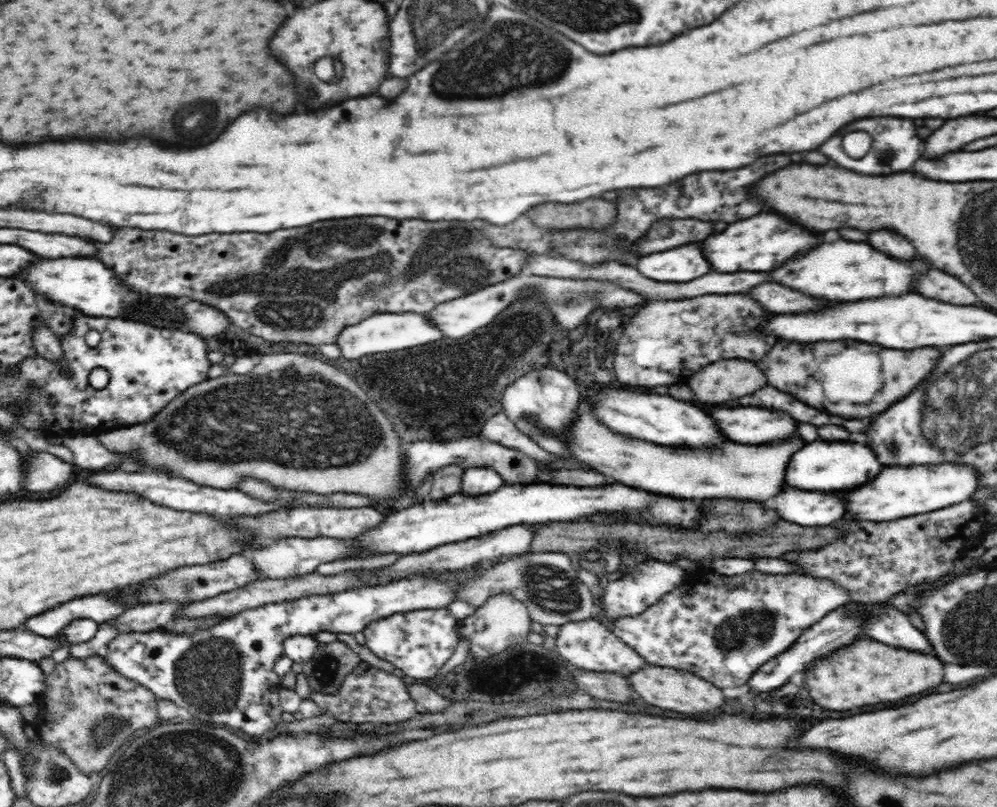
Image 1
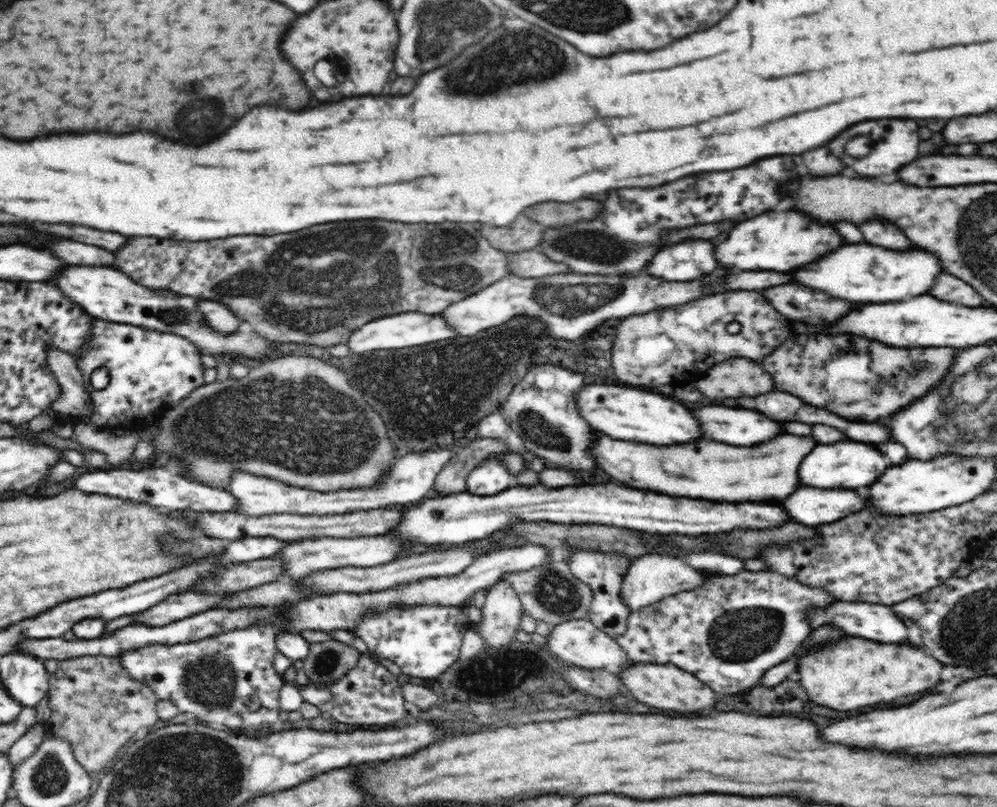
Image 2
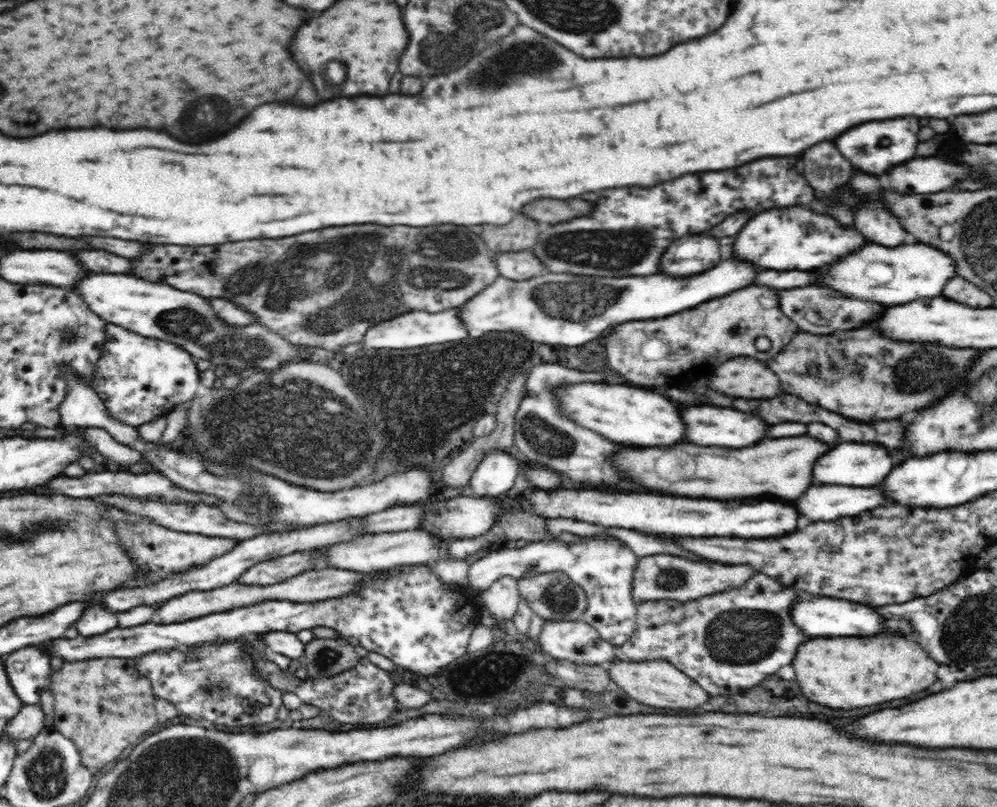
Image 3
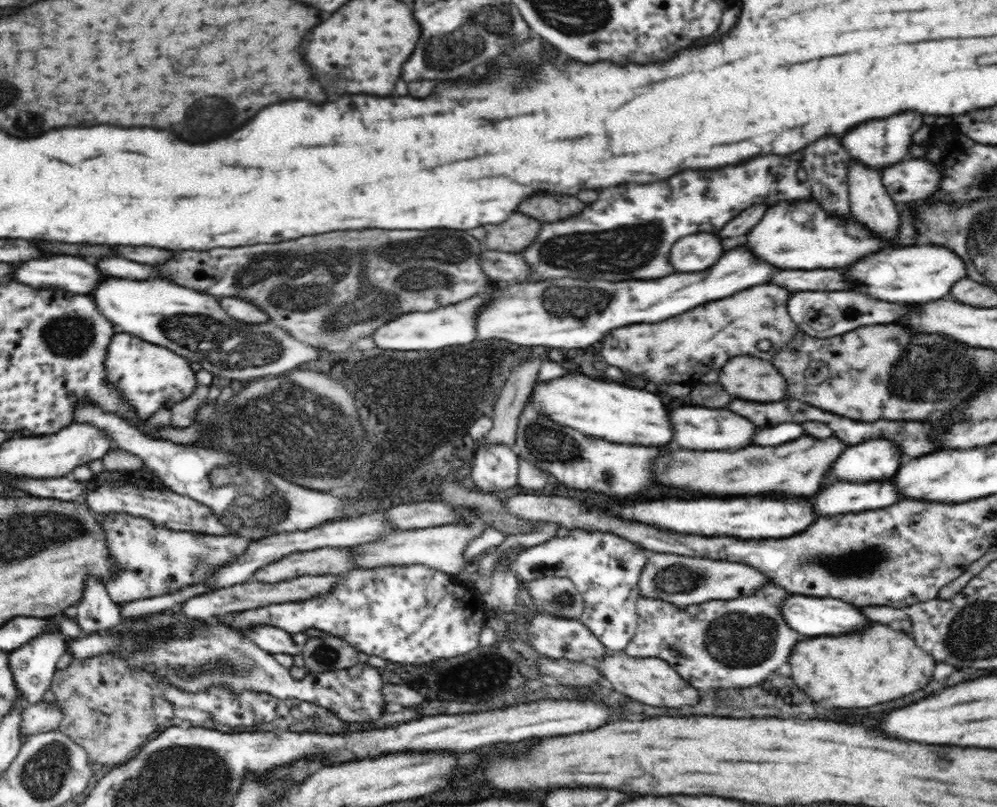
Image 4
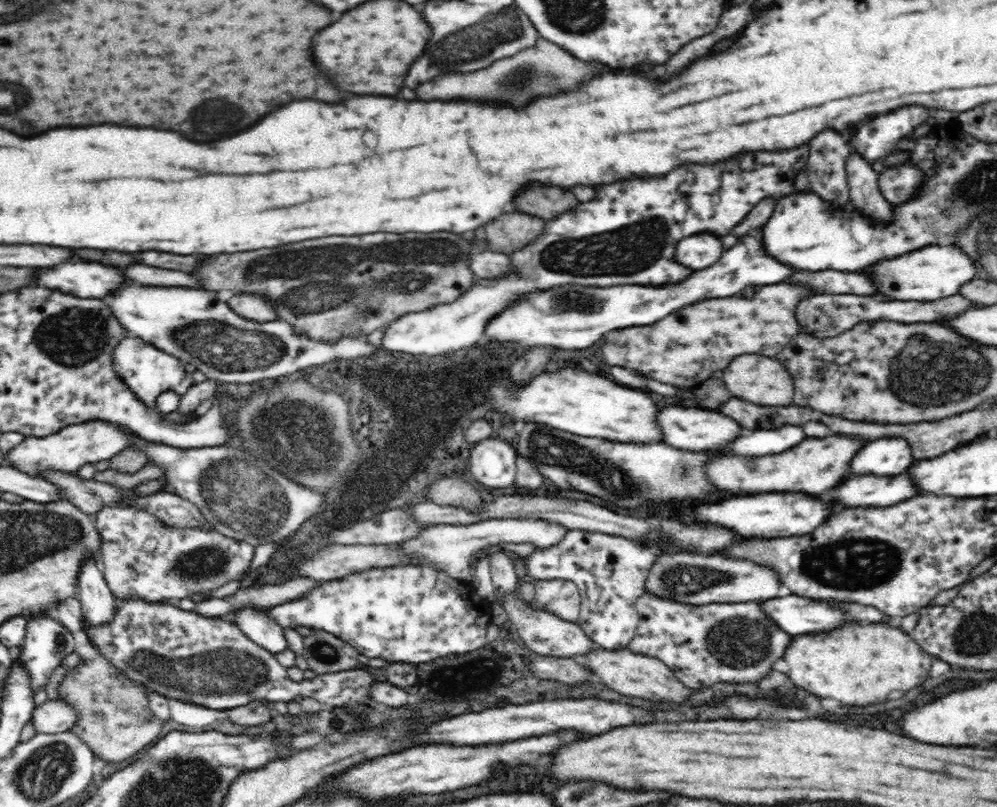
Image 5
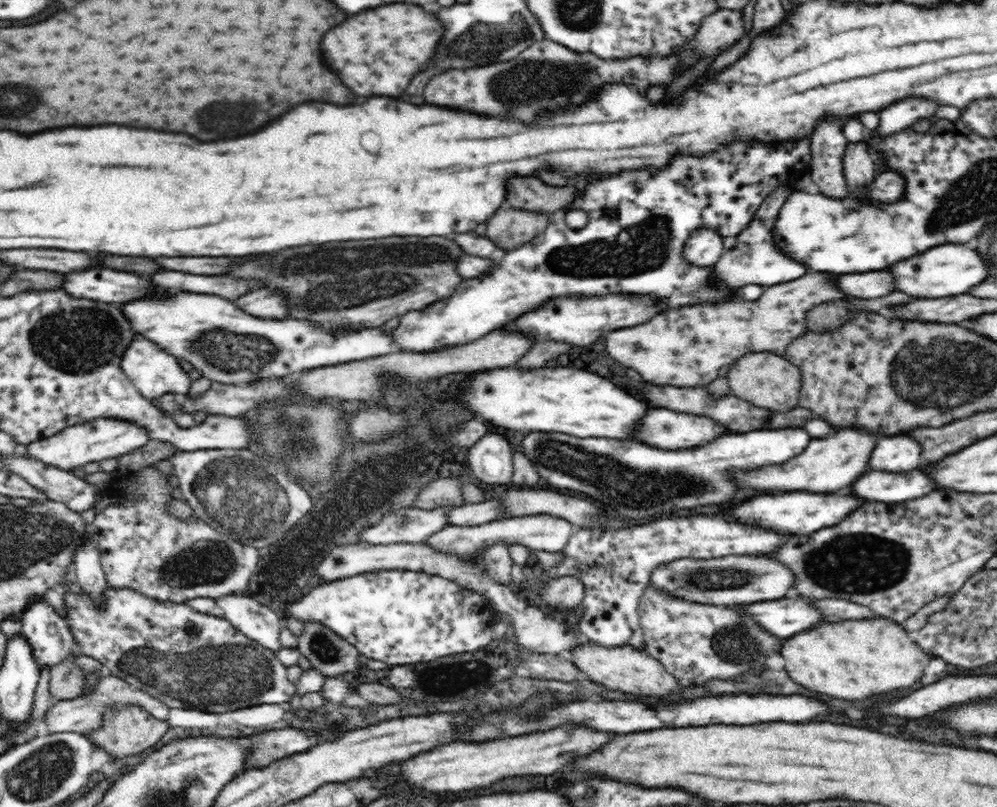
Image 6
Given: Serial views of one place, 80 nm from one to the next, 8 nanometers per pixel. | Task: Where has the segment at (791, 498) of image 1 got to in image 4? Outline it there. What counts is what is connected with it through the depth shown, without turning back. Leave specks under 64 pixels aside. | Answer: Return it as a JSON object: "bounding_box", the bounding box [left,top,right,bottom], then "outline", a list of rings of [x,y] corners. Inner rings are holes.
{"bounding_box":[812,480,900,516],"outline":[[[894,480],[882,482],[836,482],[820,490],[812,502],[820,516],[834,516],[846,512],[864,512],[886,508],[900,501],[900,494],[894,486]]]}

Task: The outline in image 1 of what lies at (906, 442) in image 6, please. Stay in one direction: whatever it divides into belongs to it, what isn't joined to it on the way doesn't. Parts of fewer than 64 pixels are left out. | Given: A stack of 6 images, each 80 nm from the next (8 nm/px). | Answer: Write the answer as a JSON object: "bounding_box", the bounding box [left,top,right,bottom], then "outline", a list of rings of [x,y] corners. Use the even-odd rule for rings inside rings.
{"bounding_box":[786,440,882,490],"outline":[[[816,440],[812,444],[806,444],[804,450],[796,452],[794,458],[788,464],[786,472],[786,484],[790,488],[802,488],[802,490],[848,490],[862,486],[876,478],[876,474],[882,470],[882,464],[876,462],[876,454],[862,444],[856,442],[822,442]]]}

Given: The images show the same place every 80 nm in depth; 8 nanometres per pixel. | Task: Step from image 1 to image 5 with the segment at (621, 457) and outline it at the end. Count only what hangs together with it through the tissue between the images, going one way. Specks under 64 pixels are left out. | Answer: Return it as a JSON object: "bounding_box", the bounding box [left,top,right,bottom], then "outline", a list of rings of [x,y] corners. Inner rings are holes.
{"bounding_box":[704,434,866,494],"outline":[[[836,434],[830,438],[806,438],[800,446],[778,454],[778,456],[764,456],[764,458],[732,458],[732,456],[714,456],[704,470],[708,480],[716,484],[720,490],[728,492],[806,492],[806,494],[822,494],[826,490],[836,488],[848,474],[850,462],[854,454],[864,448],[866,442],[856,438],[848,438],[844,434]]]}

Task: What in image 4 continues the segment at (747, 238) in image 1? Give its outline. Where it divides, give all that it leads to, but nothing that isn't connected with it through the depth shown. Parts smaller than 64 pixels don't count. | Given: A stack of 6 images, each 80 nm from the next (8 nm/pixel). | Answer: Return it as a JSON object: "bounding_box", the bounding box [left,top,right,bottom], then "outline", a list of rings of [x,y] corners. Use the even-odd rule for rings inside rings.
{"bounding_box":[746,200,918,270],"outline":[[[796,200],[796,202],[778,202],[768,208],[760,224],[746,236],[748,248],[782,270],[816,270],[816,268],[850,268],[854,262],[890,248],[906,248],[918,244],[918,232],[914,230],[914,218],[910,206],[900,210],[900,230],[894,240],[882,240],[872,234],[868,228],[852,222],[850,216],[826,214],[814,202]]]}

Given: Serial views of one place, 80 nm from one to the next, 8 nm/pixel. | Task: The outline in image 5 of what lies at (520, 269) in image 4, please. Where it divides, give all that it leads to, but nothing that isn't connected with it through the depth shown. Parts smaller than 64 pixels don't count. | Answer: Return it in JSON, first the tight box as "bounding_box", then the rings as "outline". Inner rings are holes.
{"bounding_box":[469,249,511,279],"outline":[[[487,249],[477,254],[472,253],[469,256],[469,267],[478,279],[500,278],[511,271],[511,260],[506,253]]]}

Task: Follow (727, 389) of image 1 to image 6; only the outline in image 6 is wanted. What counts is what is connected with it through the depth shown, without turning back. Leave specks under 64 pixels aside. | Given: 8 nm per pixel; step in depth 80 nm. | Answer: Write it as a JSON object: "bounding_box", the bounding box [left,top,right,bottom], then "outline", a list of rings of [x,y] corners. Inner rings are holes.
{"bounding_box":[728,352,802,412],"outline":[[[760,352],[760,354],[746,354],[744,358],[740,358],[730,368],[728,382],[730,382],[734,396],[748,400],[754,406],[760,406],[766,410],[776,410],[776,412],[788,412],[798,406],[802,373],[798,366],[790,364],[782,356],[776,356],[772,352]]]}

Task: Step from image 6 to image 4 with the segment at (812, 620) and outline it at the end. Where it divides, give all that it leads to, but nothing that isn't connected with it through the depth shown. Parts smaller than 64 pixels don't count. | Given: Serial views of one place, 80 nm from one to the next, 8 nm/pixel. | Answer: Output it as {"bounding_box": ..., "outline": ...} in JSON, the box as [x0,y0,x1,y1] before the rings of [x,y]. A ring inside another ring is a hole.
{"bounding_box":[781,594,875,636],"outline":[[[791,594],[782,602],[781,613],[796,632],[804,636],[820,636],[820,634],[844,634],[852,630],[862,630],[868,628],[870,624],[875,624],[869,620],[858,606],[850,605],[842,600],[834,598],[815,598],[803,595]]]}

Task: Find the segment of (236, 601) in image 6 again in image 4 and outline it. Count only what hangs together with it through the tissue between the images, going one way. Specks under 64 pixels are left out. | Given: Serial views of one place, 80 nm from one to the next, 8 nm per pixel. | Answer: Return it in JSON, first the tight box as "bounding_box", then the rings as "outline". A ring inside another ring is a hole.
{"bounding_box":[246,625,302,657],"outline":[[[254,625],[247,630],[246,635],[262,650],[277,657],[281,654],[294,656],[302,650],[302,647],[292,640],[292,635],[289,632],[272,625]]]}

